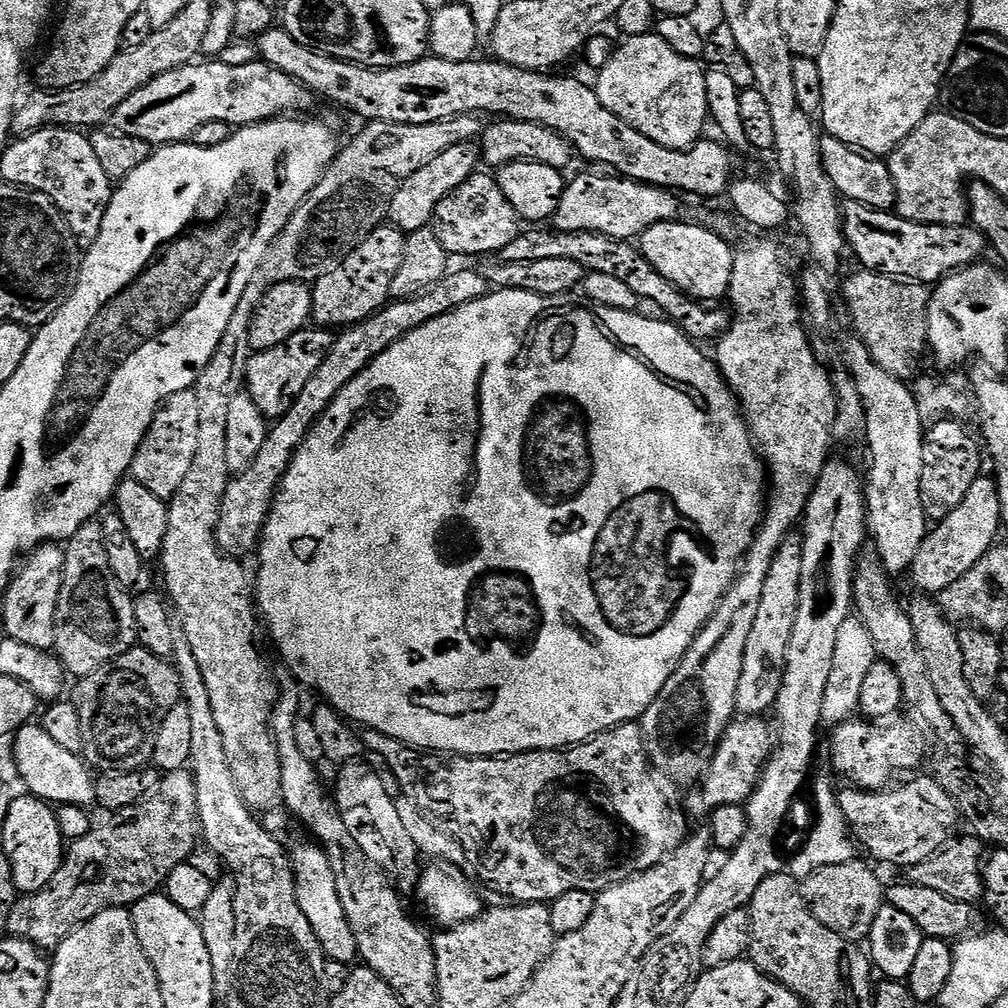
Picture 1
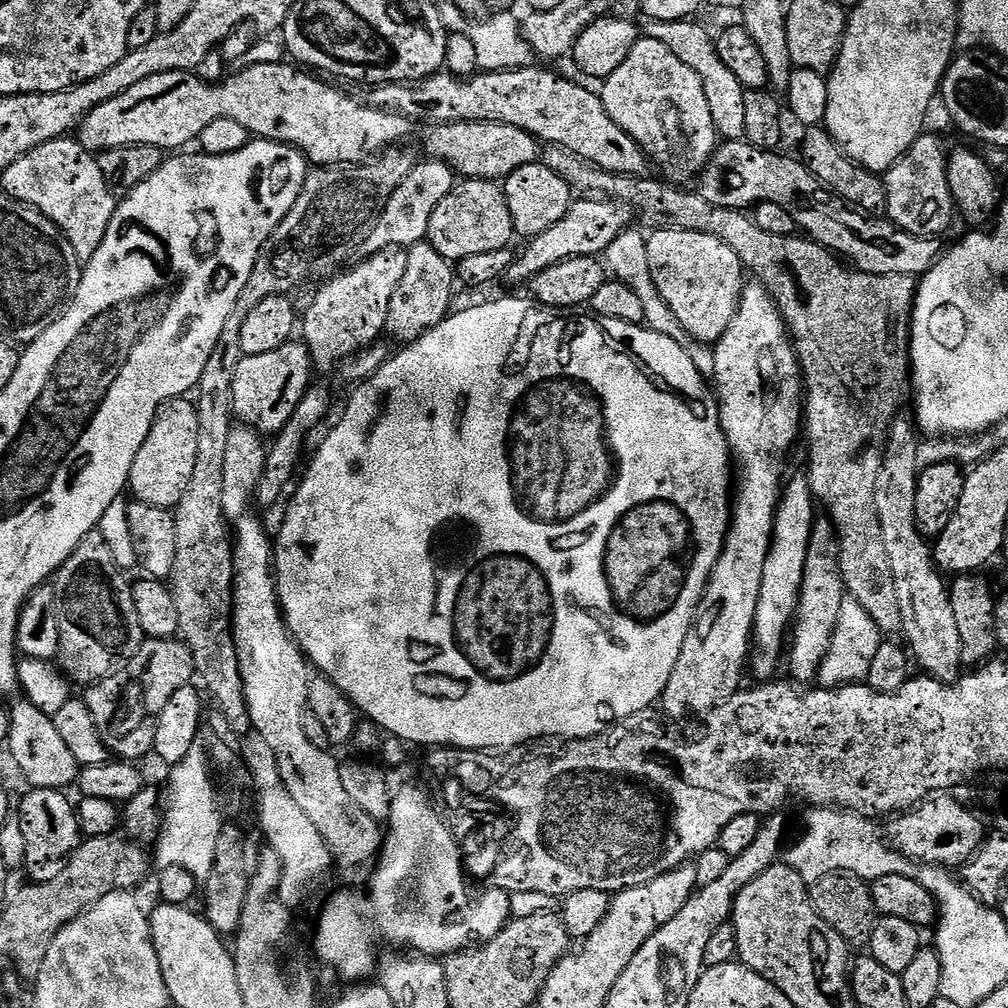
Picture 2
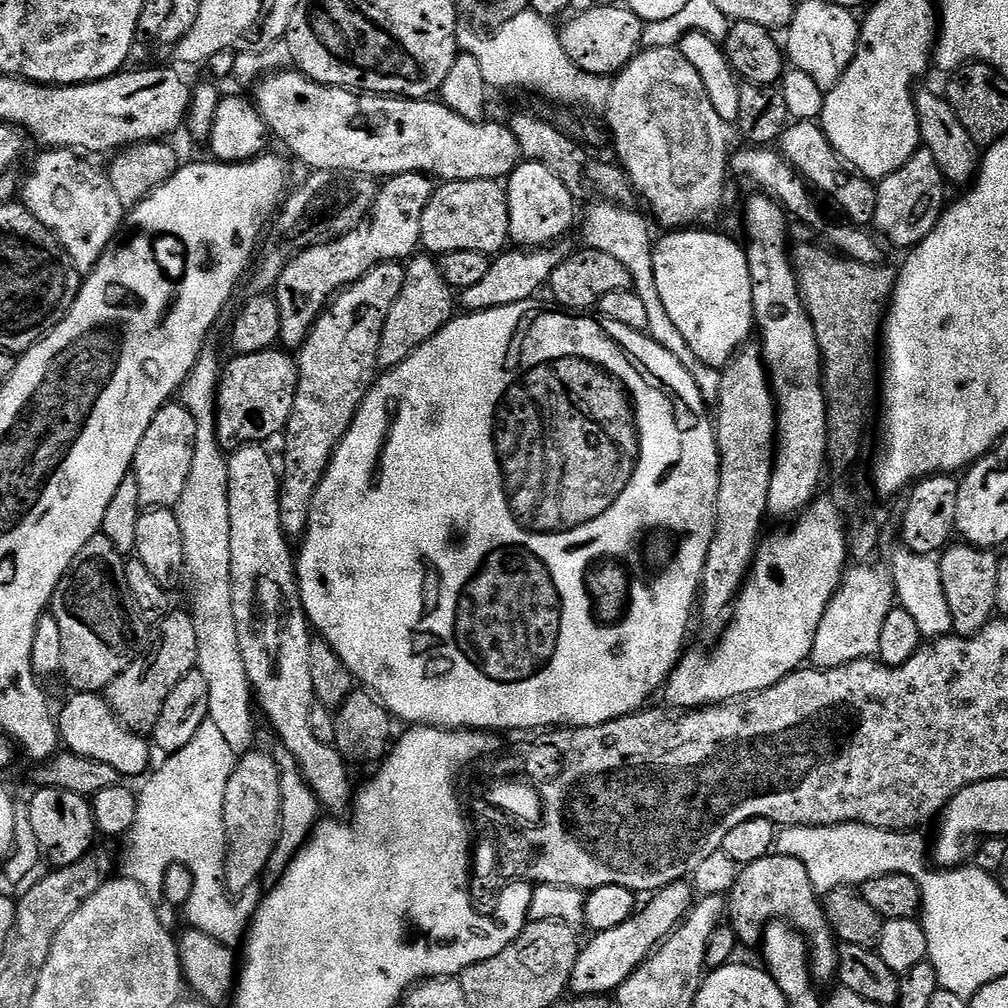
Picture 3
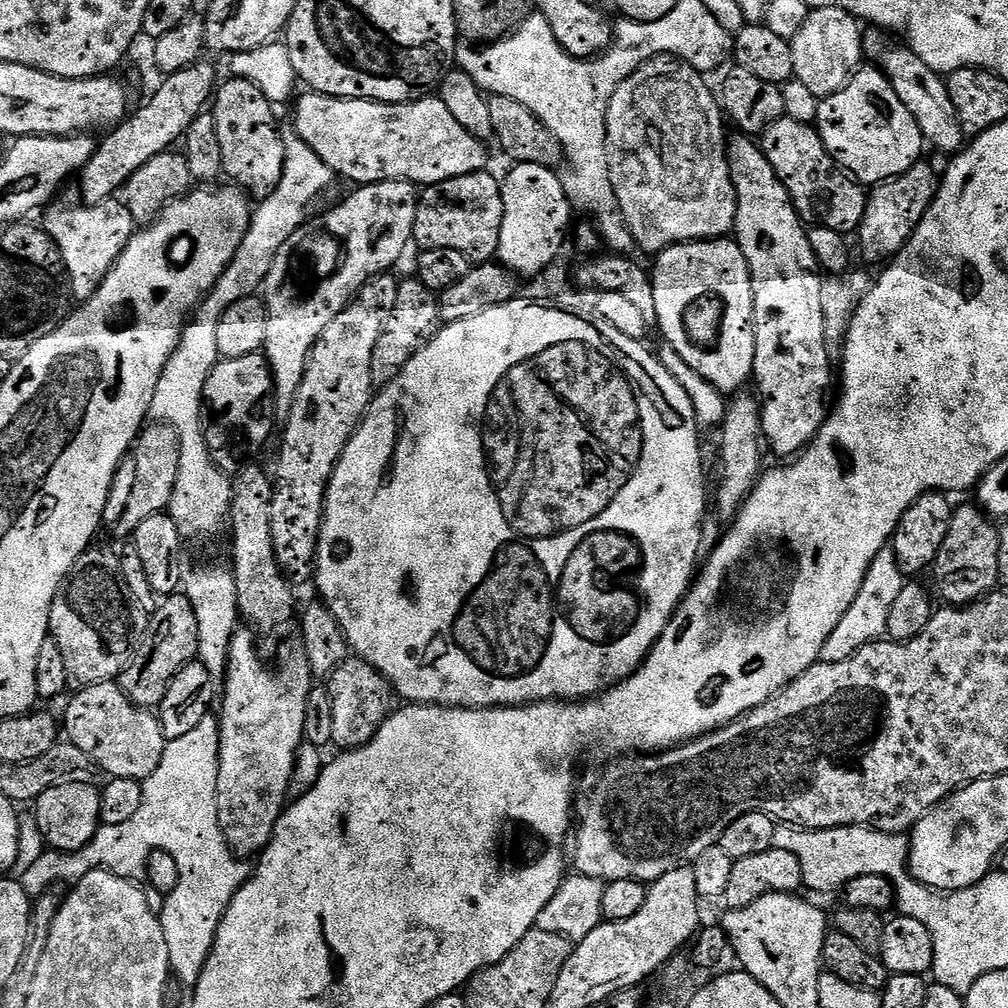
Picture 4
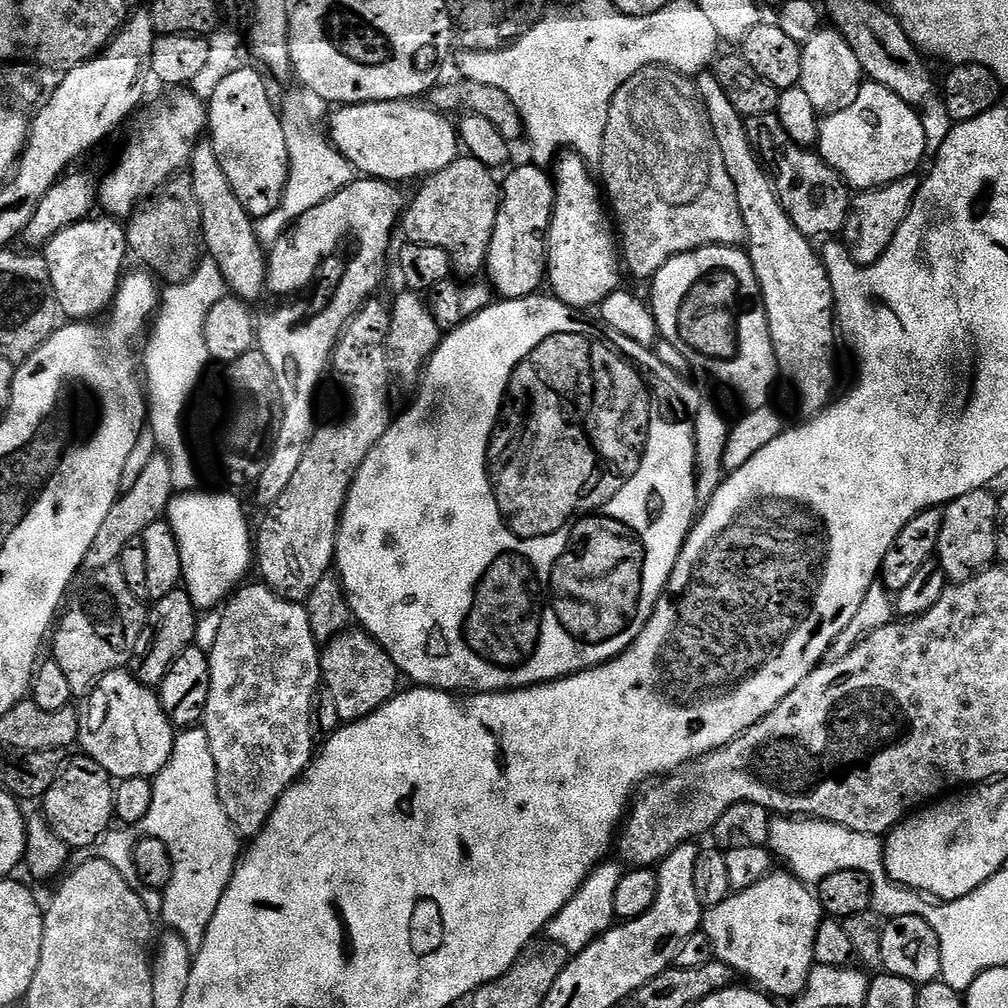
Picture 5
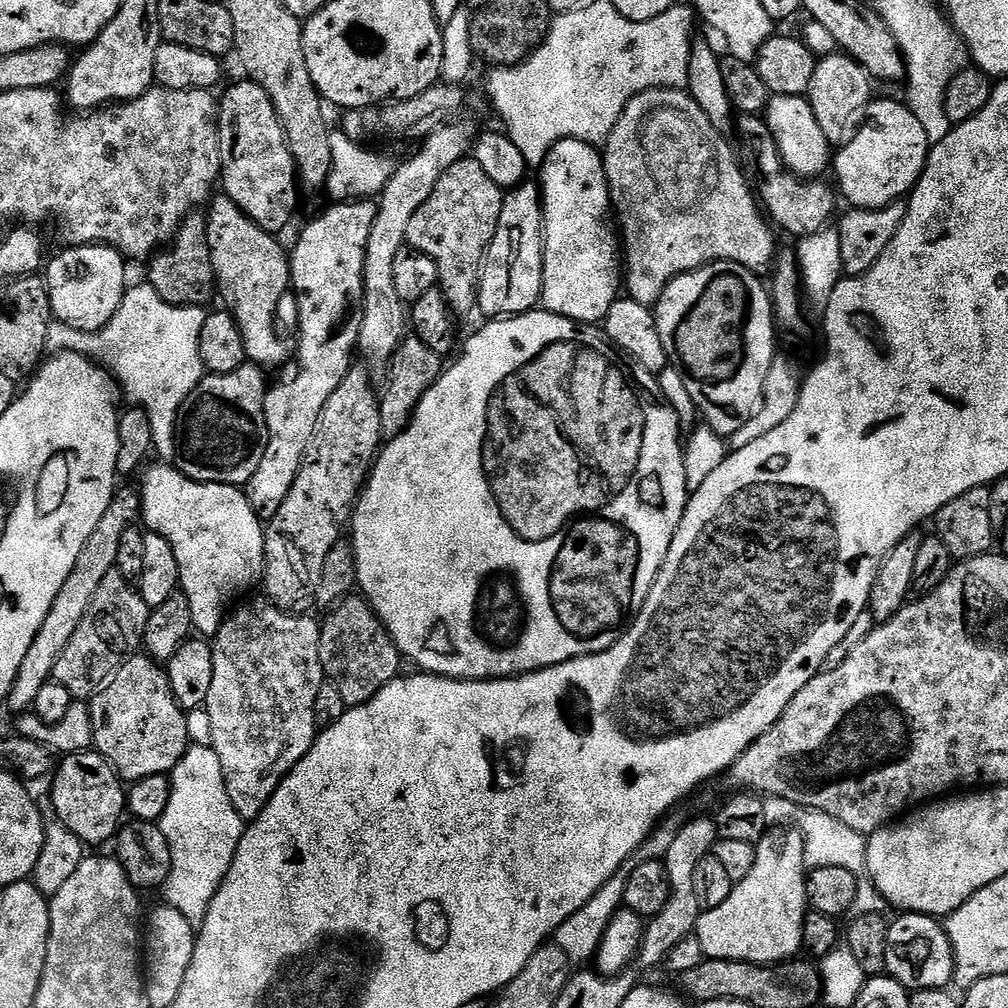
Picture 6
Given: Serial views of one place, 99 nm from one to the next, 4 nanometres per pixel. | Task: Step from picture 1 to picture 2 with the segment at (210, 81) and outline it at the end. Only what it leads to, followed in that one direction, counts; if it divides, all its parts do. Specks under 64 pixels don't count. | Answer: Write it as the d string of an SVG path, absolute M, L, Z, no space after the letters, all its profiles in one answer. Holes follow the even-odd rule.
M289 63L250 65L229 75L218 84L202 82L202 78L198 78L195 71L154 74L154 78L138 82L138 86L130 86L130 90L118 94L118 98L110 98L110 102L94 106L94 110L86 114L78 129L80 145L93 154L131 144L180 150L183 149L180 148L183 144L188 144L191 140L192 143L199 141L202 130L206 130L210 122L218 118L234 118L234 122L242 122L242 126L246 126L246 130L253 137L277 140L280 144L299 148L313 165L343 166L359 164L383 152L385 148L399 145L411 134L414 124L407 117L400 116L397 112L384 112L381 108L373 108L367 102L359 104L354 97L347 96L320 80L314 80L310 77L313 75L299 67L290 68L287 64Z

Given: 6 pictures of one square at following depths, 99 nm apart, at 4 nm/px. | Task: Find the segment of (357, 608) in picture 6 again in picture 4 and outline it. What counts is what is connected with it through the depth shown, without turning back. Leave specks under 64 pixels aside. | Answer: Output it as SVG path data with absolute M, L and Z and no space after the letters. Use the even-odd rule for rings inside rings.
M349 658L327 677L326 687L330 694L330 714L334 717L332 744L340 750L361 748L369 744L378 730L394 711L392 683L370 662Z

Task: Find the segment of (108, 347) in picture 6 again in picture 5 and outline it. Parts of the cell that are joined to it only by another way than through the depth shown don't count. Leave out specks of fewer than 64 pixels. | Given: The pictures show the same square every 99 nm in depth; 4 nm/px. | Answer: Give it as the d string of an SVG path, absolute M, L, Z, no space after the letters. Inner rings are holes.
M204 258L201 259L195 275L193 275L191 279L185 280L182 284L174 284L165 287L165 289L163 289L162 292L162 299L158 305L158 311L154 317L154 323L151 325L150 331L147 333L146 336L146 341L148 340L148 345L145 346L144 352L142 348L142 372L143 375L146 377L146 396L147 399L150 401L150 432L151 435L156 437L157 449L159 449L162 455L164 455L170 462L173 485L175 485L175 487L180 490L192 490L197 487L196 468L198 469L198 464L197 461L194 459L193 449L190 447L190 432L187 432L187 430L184 429L184 415L186 415L188 412L188 403L191 402L192 395L195 394L196 387L199 386L200 379L202 379L204 376L204 371L207 370L208 364L210 365L210 357L208 355L208 351L206 350L206 316L210 314L210 310L213 309L214 304L226 295L226 285L224 282L224 275L222 274L222 270L220 269L220 267L218 267L218 265L214 263L212 259Z

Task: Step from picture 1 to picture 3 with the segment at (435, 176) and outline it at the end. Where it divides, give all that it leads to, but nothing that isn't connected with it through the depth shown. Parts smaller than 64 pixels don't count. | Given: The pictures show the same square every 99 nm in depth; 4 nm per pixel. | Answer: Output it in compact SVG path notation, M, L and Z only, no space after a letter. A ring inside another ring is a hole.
M423 172L385 179L377 191L374 206L368 211L368 217L357 228L350 230L345 236L339 236L337 240L299 252L284 267L274 295L280 319L279 343L285 349L299 350L304 347L308 333L315 328L320 313L349 284L358 282L380 264L407 261L421 247L420 219L433 191L433 181Z

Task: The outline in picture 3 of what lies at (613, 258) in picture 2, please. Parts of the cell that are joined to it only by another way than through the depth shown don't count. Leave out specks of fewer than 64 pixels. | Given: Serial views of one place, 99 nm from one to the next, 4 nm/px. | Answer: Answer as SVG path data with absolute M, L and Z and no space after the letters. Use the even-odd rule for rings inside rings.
M592 202L587 205L587 208L588 213L585 216L583 213L582 216L585 240L583 243L596 251L606 251L607 254L618 258L618 261L626 266L632 279L631 289L638 294L638 298L642 298L646 310L647 336L654 342L658 342L658 346L662 346L662 350L670 350L670 354L674 354L674 358L678 358L678 362L682 362L682 366L686 366L690 378L694 378L694 386L698 386L698 390L706 402L715 402L720 396L722 386L721 369L706 366L706 362L702 362L702 358L698 358L698 354L694 354L694 350L690 350L690 342L686 342L686 338L682 338L678 326L674 326L674 322L670 322L670 314L666 314L666 306L662 306L662 298L656 289L654 258L652 257L654 235L652 236L651 230L648 229L647 222L636 213L636 210L622 208L619 204Z

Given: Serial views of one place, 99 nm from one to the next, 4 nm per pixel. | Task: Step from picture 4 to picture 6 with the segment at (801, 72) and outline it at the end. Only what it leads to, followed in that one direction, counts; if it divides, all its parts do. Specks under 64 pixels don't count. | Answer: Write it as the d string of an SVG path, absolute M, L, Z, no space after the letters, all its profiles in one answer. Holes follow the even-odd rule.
M833 54L817 59L806 99L814 110L814 118L818 118L818 126L822 126L822 134L826 134L829 145L839 146L854 138L861 124L865 123L868 106L874 99L872 87L874 81L867 70L849 56Z

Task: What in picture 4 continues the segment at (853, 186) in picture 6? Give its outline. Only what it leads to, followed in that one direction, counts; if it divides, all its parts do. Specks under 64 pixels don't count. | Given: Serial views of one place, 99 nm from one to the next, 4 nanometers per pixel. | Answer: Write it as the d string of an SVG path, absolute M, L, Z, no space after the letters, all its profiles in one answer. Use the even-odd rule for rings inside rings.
M875 66L861 67L845 88L823 97L814 123L828 153L865 186L906 174L921 159L920 151L926 148L914 114L902 106L891 82Z

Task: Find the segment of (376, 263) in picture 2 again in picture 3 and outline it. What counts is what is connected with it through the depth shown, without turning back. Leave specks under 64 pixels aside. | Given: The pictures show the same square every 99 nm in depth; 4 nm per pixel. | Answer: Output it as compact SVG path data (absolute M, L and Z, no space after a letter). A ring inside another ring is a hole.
M403 263L380 264L377 268L372 268L361 280L349 284L335 297L334 302L329 303L327 309L317 318L315 328L308 333L304 347L299 349L300 377L294 394L294 410L288 419L288 427L282 433L284 464L282 460L280 525L285 536L289 538L303 537L304 529L308 526L308 511L324 477L324 471L377 379L376 351L380 341L379 332L386 322L386 314L390 314L390 306L394 306L394 298L398 298L398 290L402 290L403 281Z

